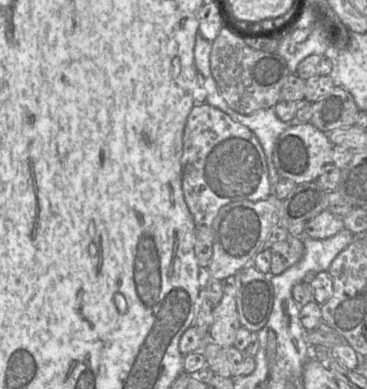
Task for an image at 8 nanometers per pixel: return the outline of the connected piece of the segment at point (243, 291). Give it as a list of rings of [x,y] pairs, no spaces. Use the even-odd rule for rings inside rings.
[[[250,264],[232,277],[240,324],[251,333],[265,326],[272,311],[274,290],[270,276]]]

